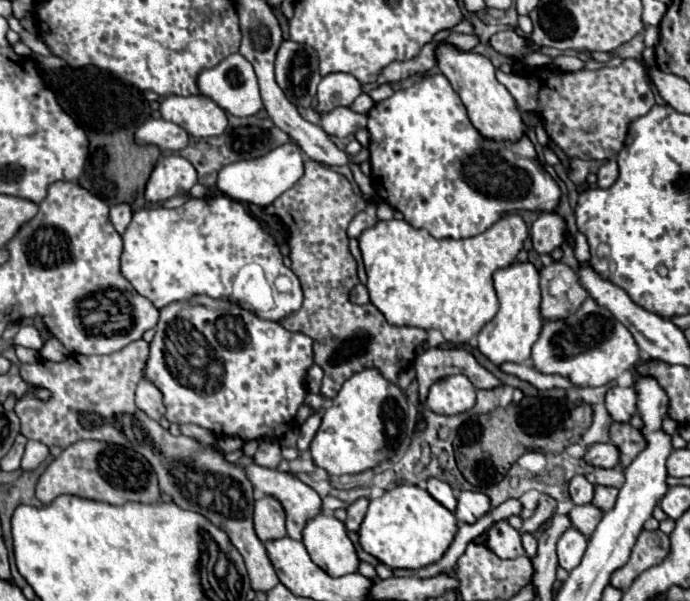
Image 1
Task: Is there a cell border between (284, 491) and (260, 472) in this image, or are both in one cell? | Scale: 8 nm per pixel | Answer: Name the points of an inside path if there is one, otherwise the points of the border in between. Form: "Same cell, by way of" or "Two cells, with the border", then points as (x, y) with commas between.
Same cell, by way of (279, 488)

